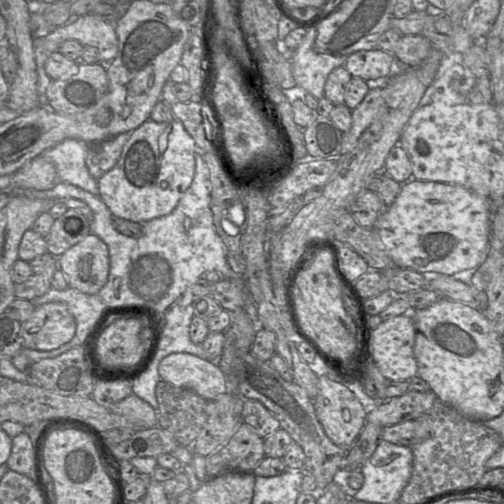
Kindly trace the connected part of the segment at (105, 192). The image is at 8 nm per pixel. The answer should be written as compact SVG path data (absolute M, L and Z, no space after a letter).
M151 119L130 133L115 166L97 180L99 197L113 216L136 223L170 214L195 175L198 149L178 119L158 123Z

